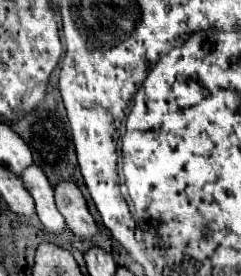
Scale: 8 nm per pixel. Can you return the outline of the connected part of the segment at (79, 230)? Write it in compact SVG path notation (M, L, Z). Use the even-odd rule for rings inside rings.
M62 181L58 183L54 193L56 193L56 205L64 215L70 231L80 239L94 239L98 235L98 227L78 187L74 183Z

